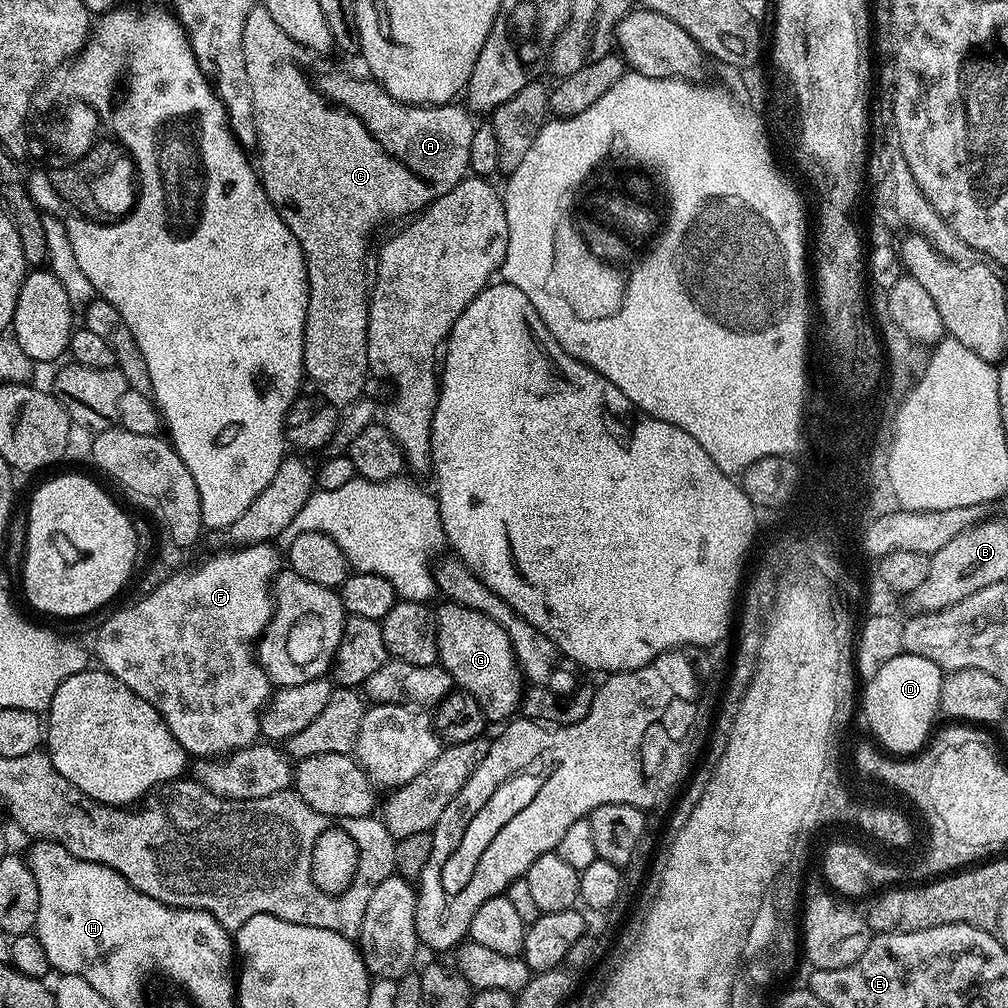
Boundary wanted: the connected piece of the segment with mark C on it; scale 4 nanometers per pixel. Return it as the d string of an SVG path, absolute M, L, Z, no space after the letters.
M257 6L250 10L246 18L246 30L242 30L242 50L246 58L246 78L250 78L250 95L254 98L254 122L256 123L256 143L258 153L260 152L260 164L258 160L258 175L264 185L266 194L270 202L278 210L278 214L290 226L290 234L298 238L302 246L304 261L308 267L308 313L306 314L306 326L304 332L320 332L320 336L368 336L368 302L370 299L370 272L364 269L364 263L368 260L368 239L372 236L372 231L379 226L383 220L392 220L395 216L408 216L419 214L432 203L434 199L434 189L427 180L414 174L414 170L407 168L402 161L390 155L384 147L376 141L368 125L360 120L359 117L349 112L343 106L337 106L329 102L324 93L315 83L308 81L308 76L296 65L296 56L292 39L284 33L282 26L274 22L270 16L270 10L262 6Z

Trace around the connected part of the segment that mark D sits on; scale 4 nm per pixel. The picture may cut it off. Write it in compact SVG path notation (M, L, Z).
M903 651L866 681L862 688L864 720L881 749L892 754L916 754L929 743L932 723L938 720L944 677L945 673L930 658Z

